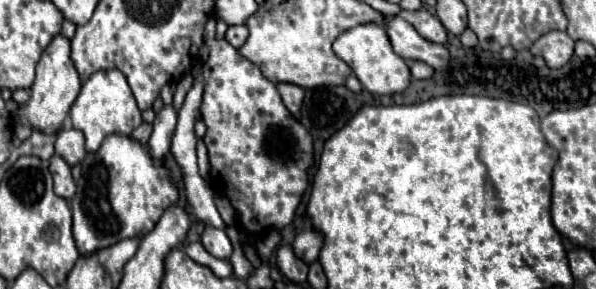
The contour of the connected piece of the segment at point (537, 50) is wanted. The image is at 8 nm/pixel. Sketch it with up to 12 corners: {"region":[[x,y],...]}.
{"region":[[551,30],[529,50],[549,68],[571,60],[575,42],[567,32]]}

